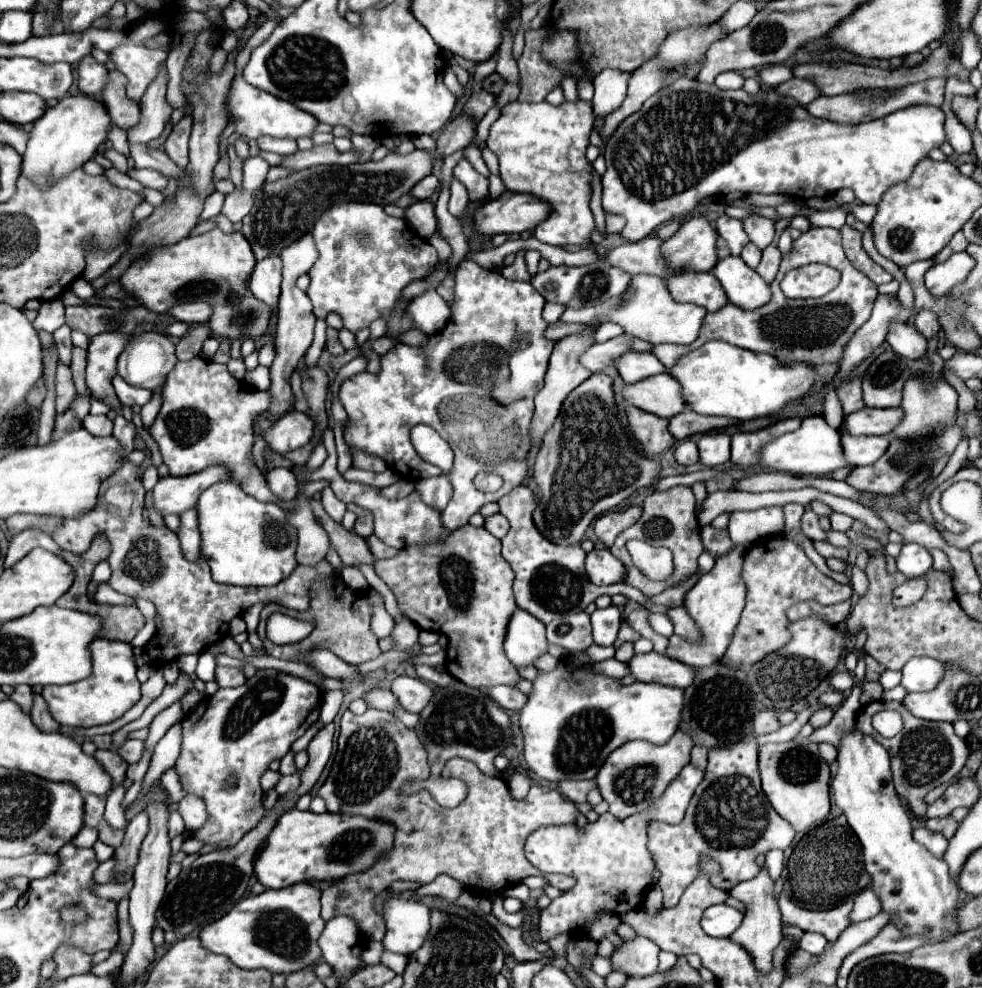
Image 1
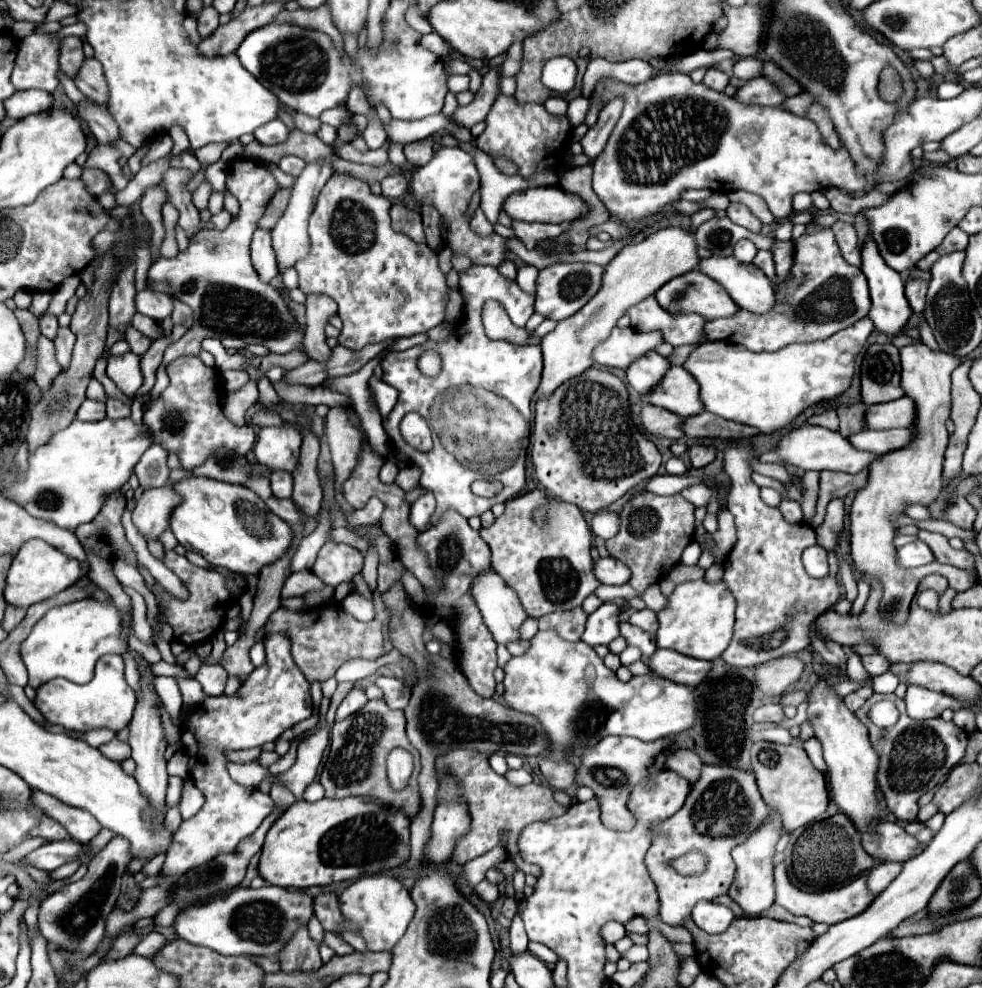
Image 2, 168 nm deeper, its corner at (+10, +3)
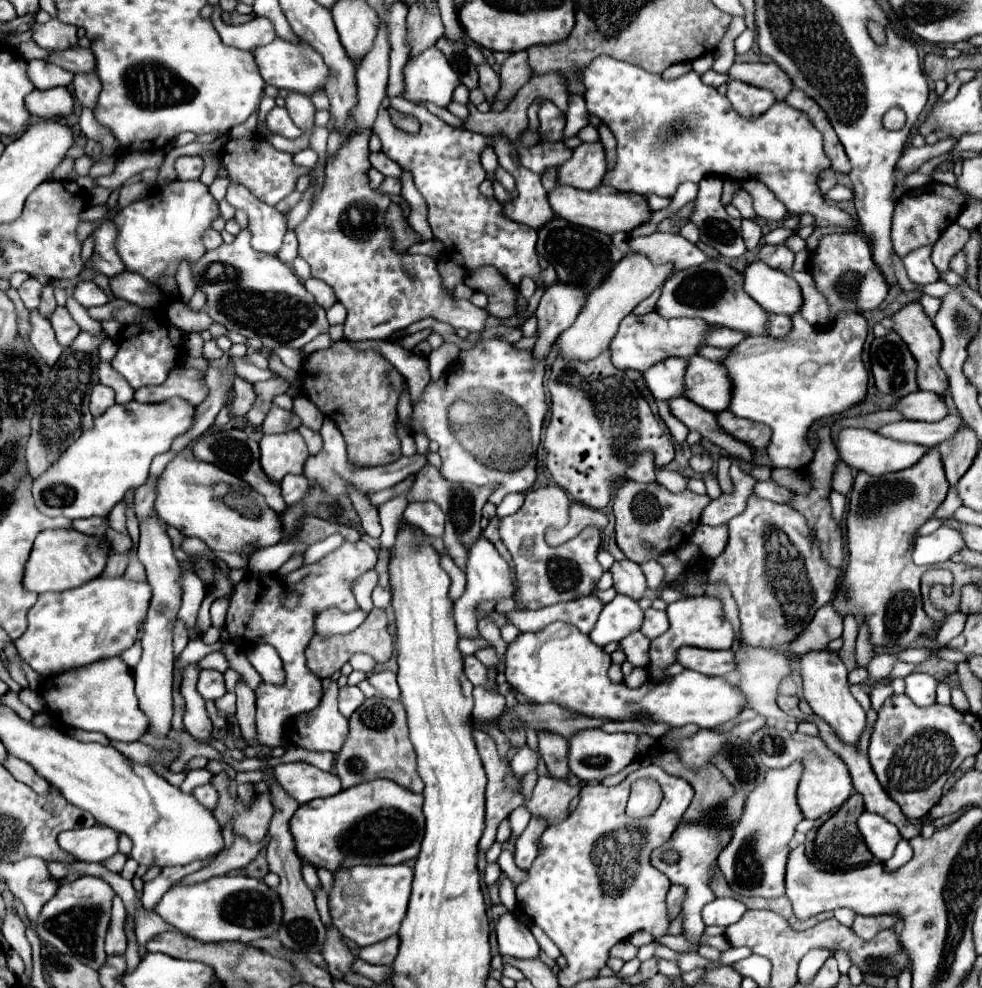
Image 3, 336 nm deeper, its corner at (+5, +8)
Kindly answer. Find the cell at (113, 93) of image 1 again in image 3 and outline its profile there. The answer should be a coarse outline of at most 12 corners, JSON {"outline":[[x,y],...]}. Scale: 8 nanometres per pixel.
{"outline":[[89,48],[53,52],[49,62],[71,74],[95,72]]}

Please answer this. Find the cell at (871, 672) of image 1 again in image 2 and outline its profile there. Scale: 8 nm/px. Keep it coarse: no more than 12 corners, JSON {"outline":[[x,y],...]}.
{"outline":[[880,653],[862,657],[872,677],[886,673],[892,663]]}

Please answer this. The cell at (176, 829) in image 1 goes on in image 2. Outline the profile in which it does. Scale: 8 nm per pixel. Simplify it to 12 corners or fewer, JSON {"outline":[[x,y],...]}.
{"outline":[[168,777],[166,805],[180,801],[182,777]]}

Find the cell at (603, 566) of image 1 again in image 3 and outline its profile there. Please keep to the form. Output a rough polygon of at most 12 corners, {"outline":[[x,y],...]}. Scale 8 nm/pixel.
{"outline":[[613,562],[613,588],[633,600],[645,596],[639,564]]}

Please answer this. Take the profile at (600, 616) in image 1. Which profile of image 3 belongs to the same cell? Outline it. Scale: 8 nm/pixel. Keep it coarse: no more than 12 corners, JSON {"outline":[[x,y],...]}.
{"outline":[[617,594],[589,638],[597,646],[639,630],[643,610]]}

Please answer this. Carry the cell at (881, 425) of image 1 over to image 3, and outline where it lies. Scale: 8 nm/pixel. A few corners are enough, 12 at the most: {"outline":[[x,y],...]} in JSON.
{"outline":[[911,392],[893,404],[905,420],[937,422],[945,400],[933,392]]}

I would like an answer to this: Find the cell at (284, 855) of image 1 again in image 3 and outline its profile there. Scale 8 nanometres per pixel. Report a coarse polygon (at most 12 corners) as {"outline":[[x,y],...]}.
{"outline":[[391,780],[305,802],[295,852],[329,872],[419,854],[421,794]]}

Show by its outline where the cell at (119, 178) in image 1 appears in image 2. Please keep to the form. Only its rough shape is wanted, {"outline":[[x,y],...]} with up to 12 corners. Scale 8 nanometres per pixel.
{"outline":[[86,169],[80,179],[94,197],[108,191],[108,175]]}

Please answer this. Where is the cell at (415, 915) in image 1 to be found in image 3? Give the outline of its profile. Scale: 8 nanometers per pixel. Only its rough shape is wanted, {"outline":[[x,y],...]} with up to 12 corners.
{"outline":[[413,870],[333,874],[333,926],[359,948],[399,932]]}

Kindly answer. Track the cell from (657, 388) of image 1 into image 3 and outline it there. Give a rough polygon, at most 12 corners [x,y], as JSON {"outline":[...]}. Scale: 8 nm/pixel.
{"outline":[[687,360],[683,396],[709,412],[729,404],[725,368]]}

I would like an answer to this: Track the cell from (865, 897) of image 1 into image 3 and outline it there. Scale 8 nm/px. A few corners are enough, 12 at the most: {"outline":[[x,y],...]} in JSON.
{"outline":[[907,840],[897,844],[893,858],[883,862],[885,872],[901,868],[911,860]]}

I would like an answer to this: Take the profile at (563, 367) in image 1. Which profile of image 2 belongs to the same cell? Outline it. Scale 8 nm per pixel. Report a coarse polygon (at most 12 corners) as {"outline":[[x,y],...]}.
{"outline":[[664,227],[626,245],[598,293],[542,341],[542,399],[592,367],[594,345],[670,279],[696,239]]}

